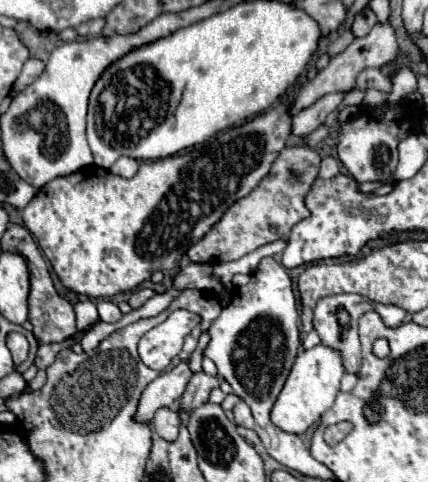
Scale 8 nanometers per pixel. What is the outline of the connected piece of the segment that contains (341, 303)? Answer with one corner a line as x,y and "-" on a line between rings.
340,293
340,295
330,295
324,297
316,303
314,309
314,329
318,331
320,339
324,345
338,349
342,353
344,359
344,367
348,373
358,373
360,371
360,341
358,341
358,319
366,313
366,311
378,311
380,317
384,319
384,323
388,327
398,327
404,317
406,311
402,307
396,305
382,305
382,303
372,303
370,299
364,299
362,295
356,293

